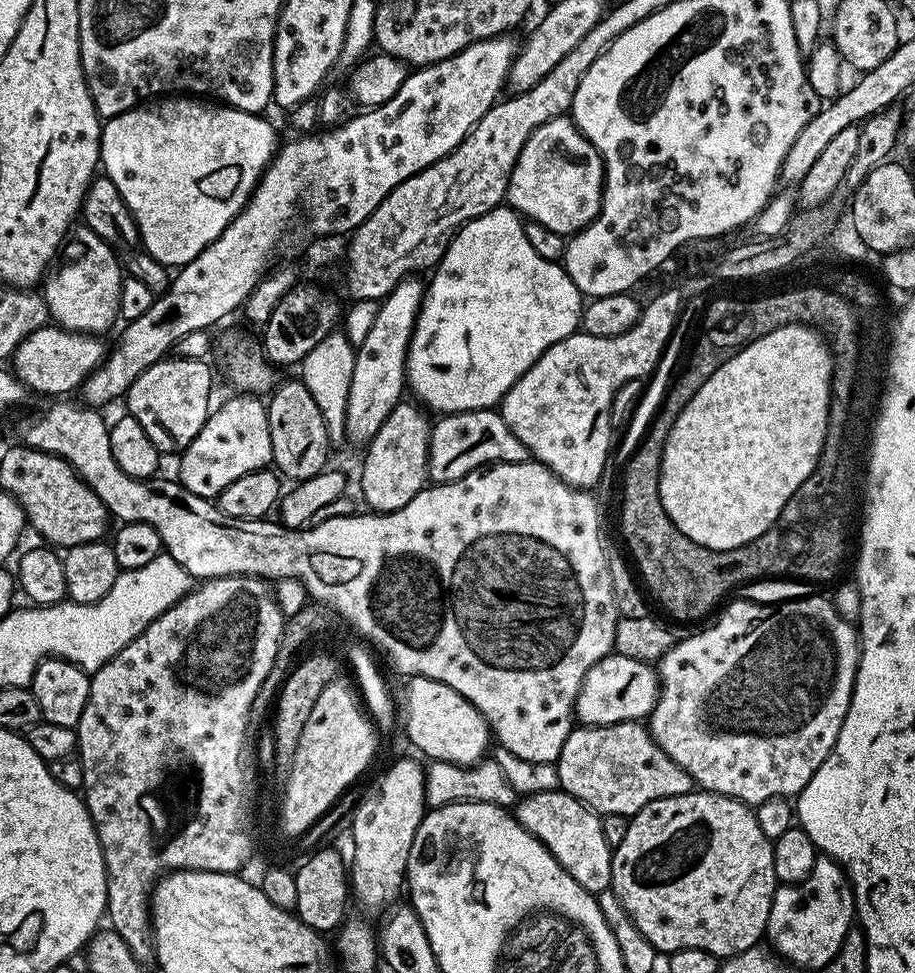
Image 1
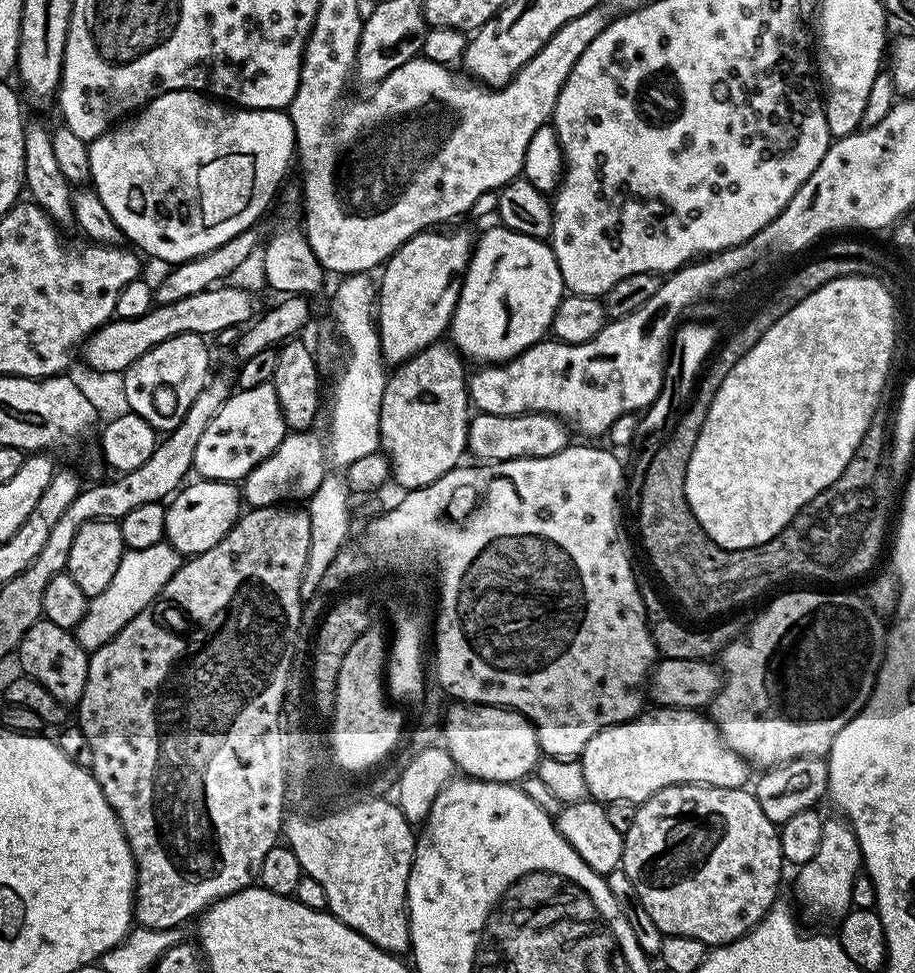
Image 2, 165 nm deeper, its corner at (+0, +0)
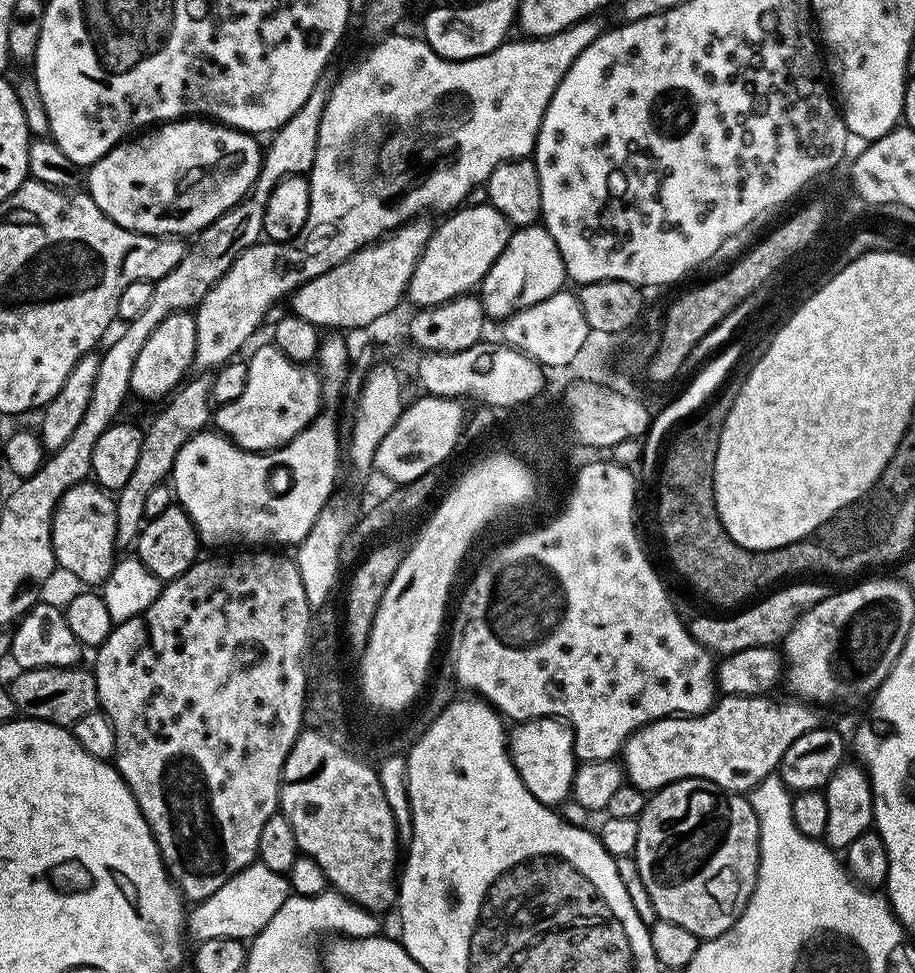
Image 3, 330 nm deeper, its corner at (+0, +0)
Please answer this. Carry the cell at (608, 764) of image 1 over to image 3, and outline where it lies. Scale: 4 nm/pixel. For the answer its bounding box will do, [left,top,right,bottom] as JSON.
[622,695,821,794]

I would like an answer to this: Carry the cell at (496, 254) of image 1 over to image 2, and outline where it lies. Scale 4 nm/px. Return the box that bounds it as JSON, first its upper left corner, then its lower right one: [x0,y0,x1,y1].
[448,226,566,364]

